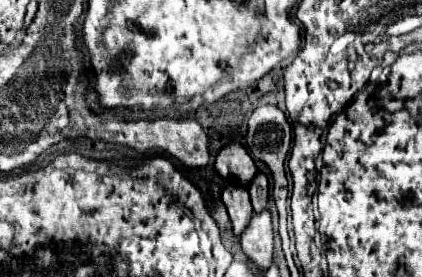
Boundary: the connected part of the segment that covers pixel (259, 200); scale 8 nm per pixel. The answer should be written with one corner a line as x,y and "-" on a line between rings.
258,171
254,181
250,181
250,201
254,211
262,211
268,203
268,177

